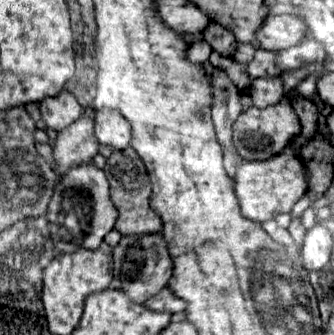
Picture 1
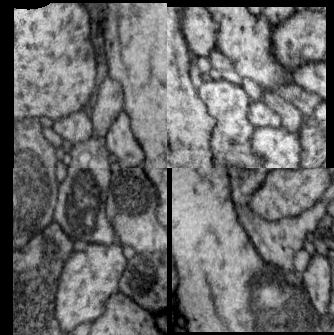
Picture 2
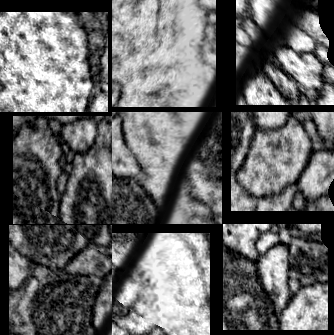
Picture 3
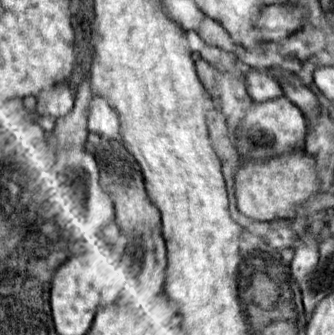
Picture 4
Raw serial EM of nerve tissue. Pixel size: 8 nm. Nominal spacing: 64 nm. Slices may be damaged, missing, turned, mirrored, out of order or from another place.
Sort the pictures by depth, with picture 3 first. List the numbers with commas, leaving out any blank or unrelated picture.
3, 2, 4, 1

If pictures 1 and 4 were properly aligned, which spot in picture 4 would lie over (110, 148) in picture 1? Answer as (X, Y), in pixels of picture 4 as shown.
(98, 133)

